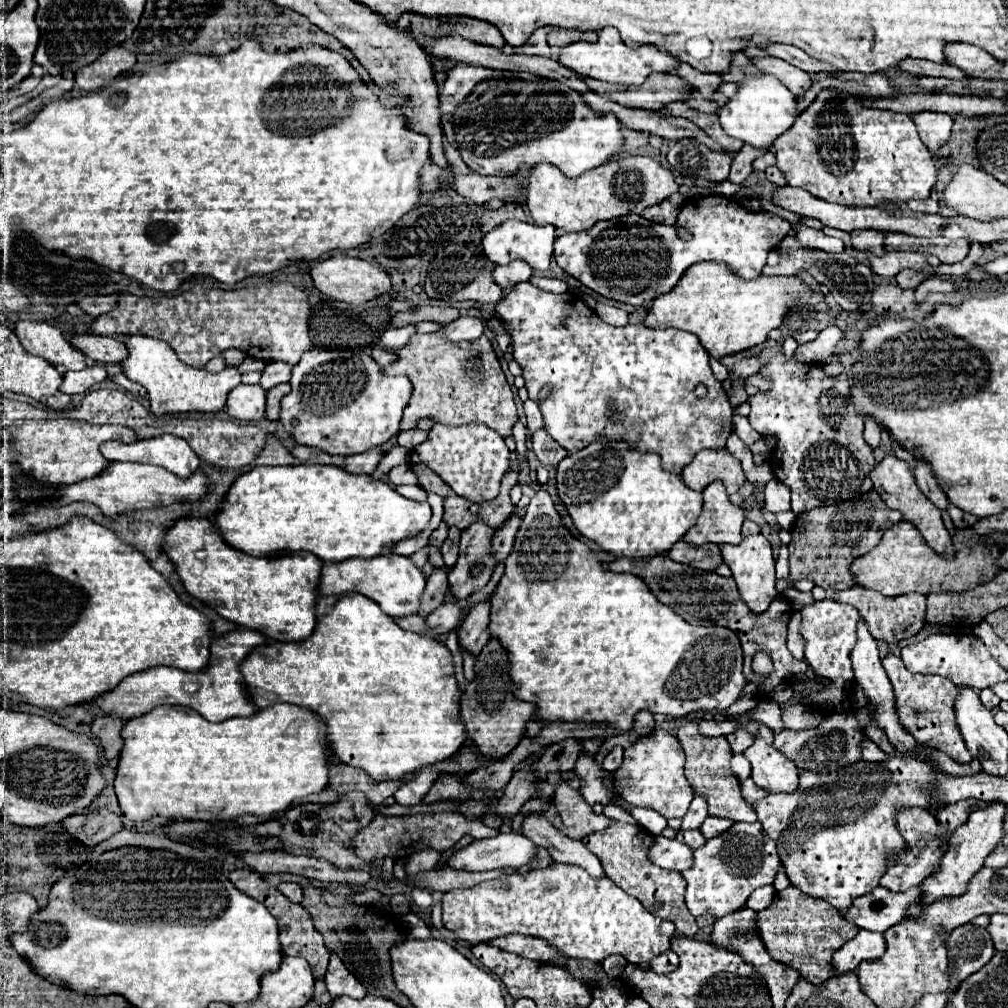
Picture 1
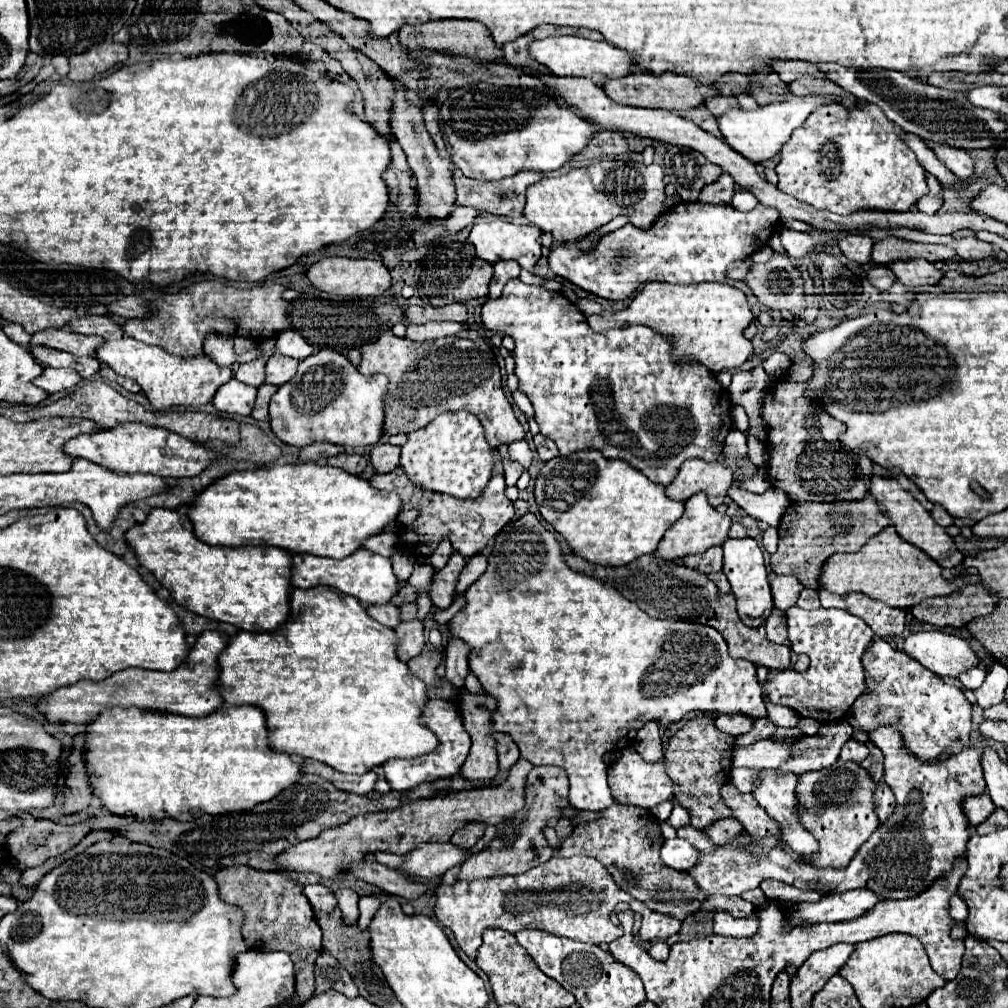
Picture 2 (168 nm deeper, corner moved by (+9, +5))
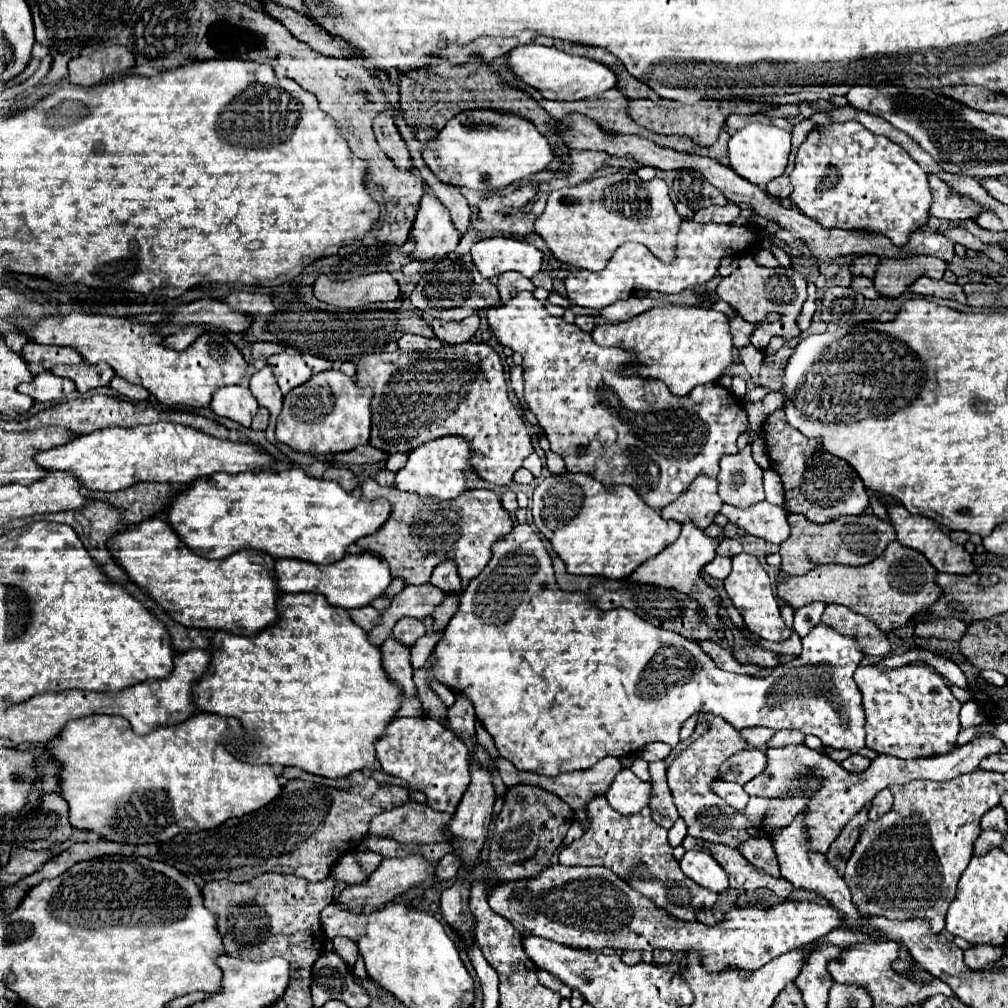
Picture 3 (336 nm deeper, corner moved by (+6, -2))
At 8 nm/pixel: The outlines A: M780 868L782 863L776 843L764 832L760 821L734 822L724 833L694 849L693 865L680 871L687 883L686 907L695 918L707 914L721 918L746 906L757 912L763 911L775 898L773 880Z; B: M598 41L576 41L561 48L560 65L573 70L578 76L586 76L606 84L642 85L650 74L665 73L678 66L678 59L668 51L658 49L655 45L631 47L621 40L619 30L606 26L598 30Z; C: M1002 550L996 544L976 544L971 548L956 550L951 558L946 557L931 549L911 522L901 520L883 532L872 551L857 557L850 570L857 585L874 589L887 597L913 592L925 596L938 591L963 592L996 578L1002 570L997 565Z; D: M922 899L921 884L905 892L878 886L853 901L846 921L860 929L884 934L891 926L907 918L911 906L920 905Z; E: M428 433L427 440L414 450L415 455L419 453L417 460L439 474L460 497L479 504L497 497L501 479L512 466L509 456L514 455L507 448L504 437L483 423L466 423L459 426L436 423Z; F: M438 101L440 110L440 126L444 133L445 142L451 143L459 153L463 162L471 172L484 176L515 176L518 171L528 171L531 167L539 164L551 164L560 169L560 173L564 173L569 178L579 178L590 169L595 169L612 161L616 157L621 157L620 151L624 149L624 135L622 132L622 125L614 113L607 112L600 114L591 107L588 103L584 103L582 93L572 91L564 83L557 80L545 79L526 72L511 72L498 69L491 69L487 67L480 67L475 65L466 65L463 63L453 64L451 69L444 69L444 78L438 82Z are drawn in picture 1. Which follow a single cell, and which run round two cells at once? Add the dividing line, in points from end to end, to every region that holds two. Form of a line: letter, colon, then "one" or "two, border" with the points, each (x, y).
A: two, border (772, 884), (759, 886), (746, 899), (746, 905)
B: one
C: one
D: one
E: one
F: one

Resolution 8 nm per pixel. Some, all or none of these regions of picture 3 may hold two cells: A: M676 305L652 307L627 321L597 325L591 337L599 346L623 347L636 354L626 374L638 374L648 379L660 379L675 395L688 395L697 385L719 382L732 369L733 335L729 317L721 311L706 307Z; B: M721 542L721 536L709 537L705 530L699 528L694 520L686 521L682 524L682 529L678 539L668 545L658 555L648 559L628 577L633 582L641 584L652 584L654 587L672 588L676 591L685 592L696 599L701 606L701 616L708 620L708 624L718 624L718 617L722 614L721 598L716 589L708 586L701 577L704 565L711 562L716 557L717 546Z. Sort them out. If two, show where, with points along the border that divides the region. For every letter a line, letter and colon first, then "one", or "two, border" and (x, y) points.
A: one
B: one

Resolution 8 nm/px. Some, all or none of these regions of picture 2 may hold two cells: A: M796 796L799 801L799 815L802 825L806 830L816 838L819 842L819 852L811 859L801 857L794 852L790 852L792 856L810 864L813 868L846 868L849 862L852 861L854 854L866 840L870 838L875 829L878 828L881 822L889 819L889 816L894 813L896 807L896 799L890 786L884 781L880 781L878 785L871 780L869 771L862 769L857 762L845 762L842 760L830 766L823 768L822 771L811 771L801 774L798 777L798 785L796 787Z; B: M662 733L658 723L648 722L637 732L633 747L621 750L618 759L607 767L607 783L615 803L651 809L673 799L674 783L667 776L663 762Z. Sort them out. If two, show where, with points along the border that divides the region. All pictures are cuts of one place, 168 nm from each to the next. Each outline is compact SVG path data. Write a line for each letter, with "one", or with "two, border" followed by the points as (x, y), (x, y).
A: two, border (877, 785), (873, 791), (872, 806), (874, 815), (880, 822)
B: two, border (632, 748), (646, 761), (655, 762), (660, 758), (662, 759)

